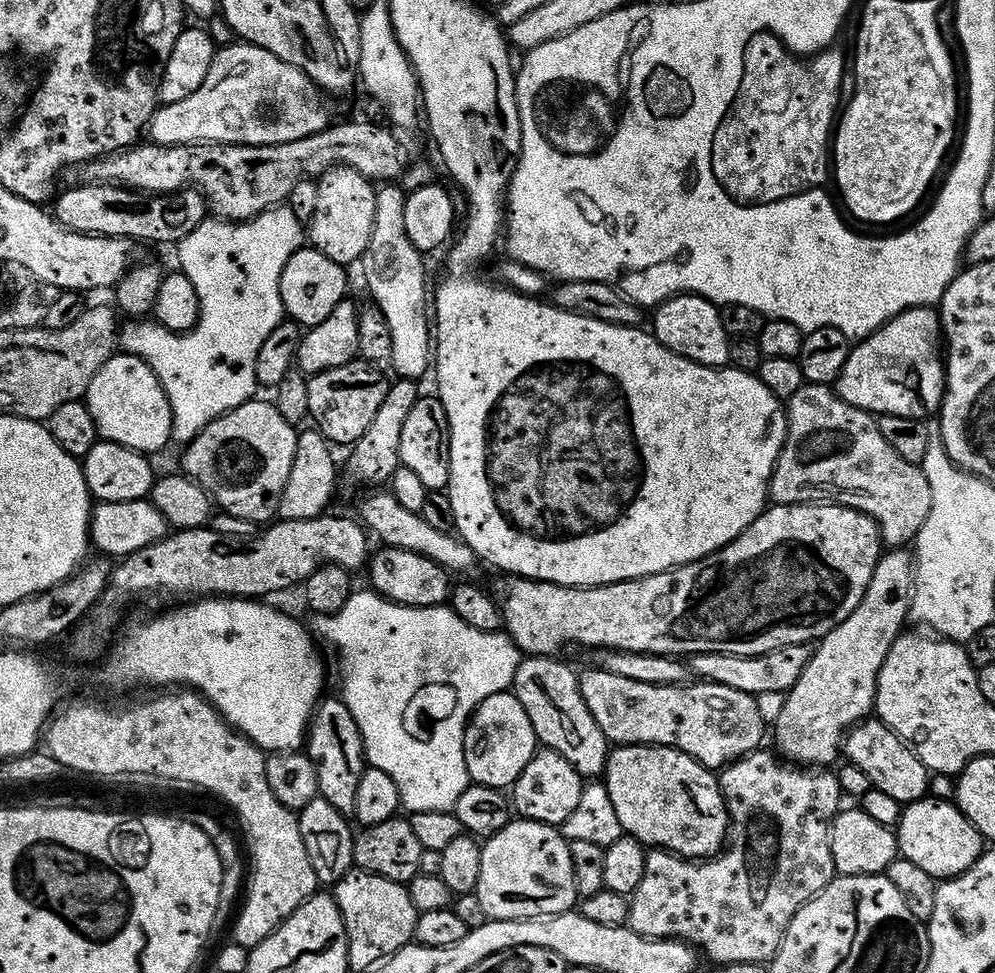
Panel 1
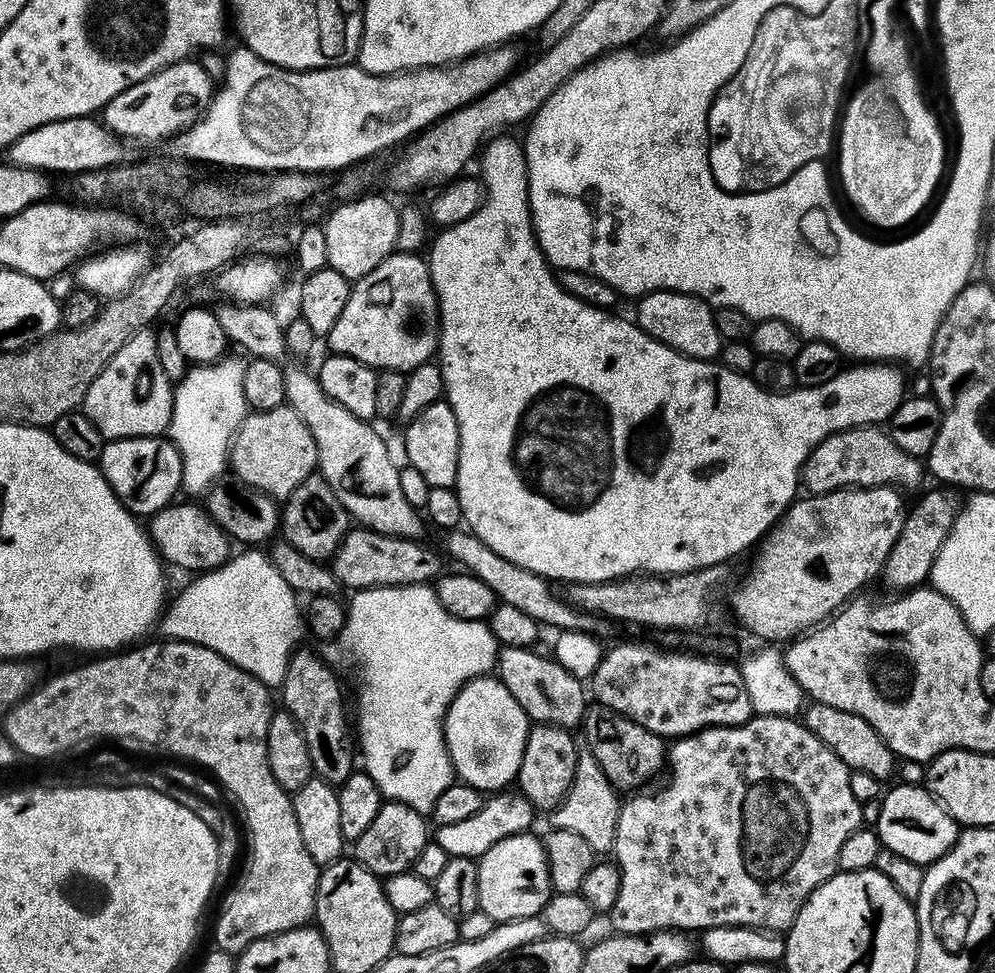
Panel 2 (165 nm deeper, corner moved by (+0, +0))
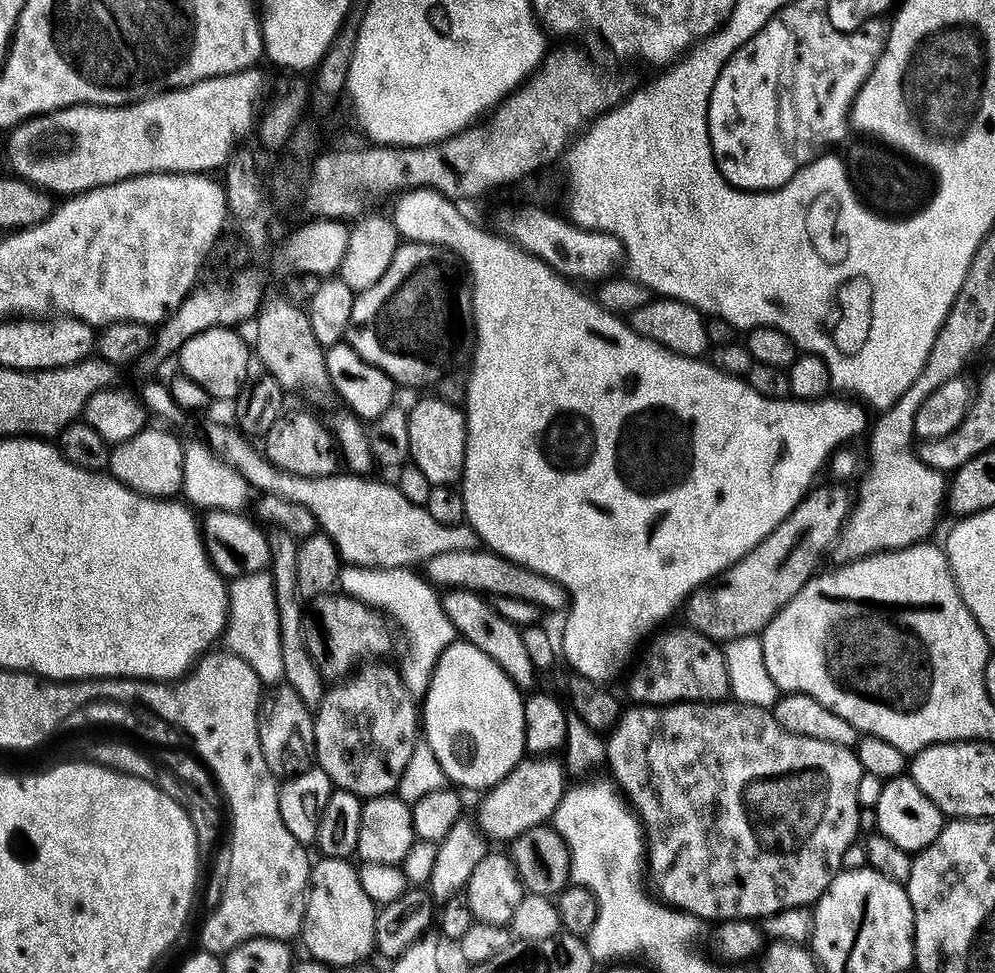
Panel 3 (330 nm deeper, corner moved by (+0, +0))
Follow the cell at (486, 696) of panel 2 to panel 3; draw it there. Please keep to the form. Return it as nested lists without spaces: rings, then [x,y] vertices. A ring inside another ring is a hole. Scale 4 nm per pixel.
[[[457,638],[450,646],[446,646],[446,650],[442,650],[432,671],[428,691],[422,697],[422,736],[428,748],[434,750],[438,766],[442,766],[445,777],[453,785],[461,789],[487,790],[504,780],[506,774],[510,774],[510,770],[520,763],[526,752],[524,702],[521,689],[505,674],[502,666],[498,666],[490,654],[482,654],[482,650],[478,650],[478,646],[469,640]]]

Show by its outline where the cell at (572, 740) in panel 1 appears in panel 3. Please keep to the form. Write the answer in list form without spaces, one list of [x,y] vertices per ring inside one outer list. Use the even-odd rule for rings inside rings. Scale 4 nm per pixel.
[[[454,588],[445,591],[442,596],[444,609],[450,622],[456,627],[457,633],[463,639],[469,640],[482,654],[490,654],[498,666],[521,690],[532,690],[537,687],[538,669],[526,654],[526,646],[522,642],[522,634],[517,625],[511,624],[481,593],[467,592],[464,588]]]

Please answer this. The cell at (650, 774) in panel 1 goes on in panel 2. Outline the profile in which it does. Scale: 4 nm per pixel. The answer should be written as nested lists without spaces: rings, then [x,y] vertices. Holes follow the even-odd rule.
[[[591,703],[586,709],[582,721],[584,728],[583,743],[590,754],[602,768],[602,773],[617,790],[623,788],[635,789],[651,772],[661,771],[666,760],[665,737],[654,734],[636,722],[631,722],[624,715],[618,714],[609,707]]]

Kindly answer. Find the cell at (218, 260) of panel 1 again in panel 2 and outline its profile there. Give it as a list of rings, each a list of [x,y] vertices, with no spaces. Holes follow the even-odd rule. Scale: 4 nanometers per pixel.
[[[225,358],[223,360],[216,361],[215,364],[202,364],[199,366],[189,367],[188,373],[184,375],[181,380],[175,385],[172,394],[172,422],[170,425],[170,439],[173,444],[175,444],[178,451],[180,451],[180,457],[182,458],[182,488],[186,493],[189,492],[189,497],[200,498],[207,493],[208,489],[212,487],[213,484],[217,483],[221,479],[220,476],[230,464],[230,449],[232,446],[232,440],[236,436],[236,431],[240,429],[240,424],[244,420],[245,416],[249,415],[250,409],[248,403],[246,402],[246,394],[242,394],[242,378],[244,377],[244,365],[245,361],[241,360],[231,360],[231,358]]]

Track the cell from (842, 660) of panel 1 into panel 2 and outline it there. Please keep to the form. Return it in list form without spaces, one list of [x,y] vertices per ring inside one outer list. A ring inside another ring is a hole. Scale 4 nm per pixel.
[[[948,486],[935,487],[930,489],[913,508],[911,505],[907,509],[902,522],[902,534],[898,534],[898,542],[894,542],[884,563],[882,580],[890,587],[896,588],[895,590],[919,588],[931,577],[934,558],[938,558],[938,550],[942,550],[942,542],[946,542],[960,513],[961,493]]]

